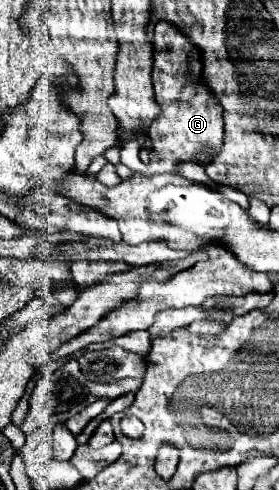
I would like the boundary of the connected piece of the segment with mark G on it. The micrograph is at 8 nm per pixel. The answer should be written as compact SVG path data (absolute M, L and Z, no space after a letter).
M164 20L154 26L154 70L152 84L162 114L148 128L152 140L150 164L158 172L176 172L182 162L208 164L222 150L224 122L222 106L200 82L200 54L176 28Z

